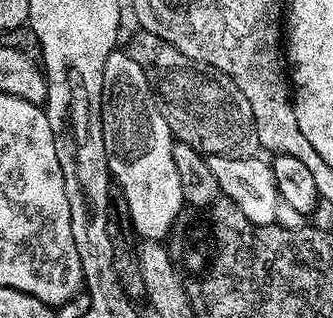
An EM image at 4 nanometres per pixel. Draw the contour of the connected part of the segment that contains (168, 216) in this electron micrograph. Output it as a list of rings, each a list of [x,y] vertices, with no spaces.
[[[124,50],[111,51],[105,61],[101,112],[108,168],[117,189],[122,189],[123,200],[130,205],[128,218],[133,229],[146,240],[165,239],[184,209],[180,172],[176,172],[172,160],[176,139],[160,112],[144,70]]]

